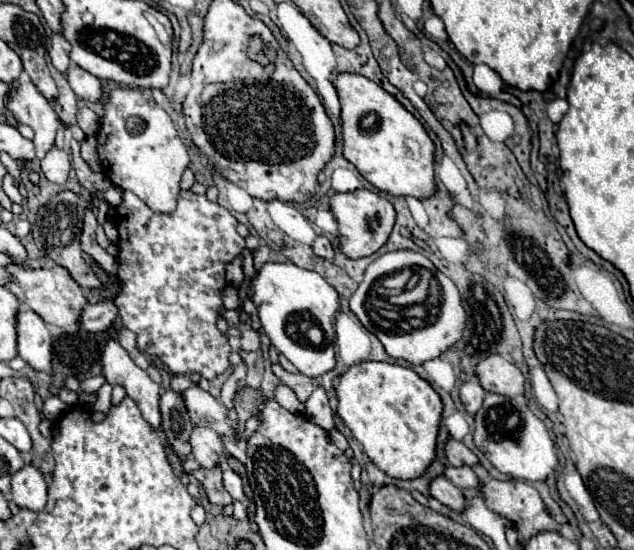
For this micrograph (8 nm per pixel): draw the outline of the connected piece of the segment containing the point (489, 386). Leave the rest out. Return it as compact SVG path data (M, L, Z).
M491 355L477 365L477 377L483 389L505 397L517 397L525 391L523 373L501 355Z

